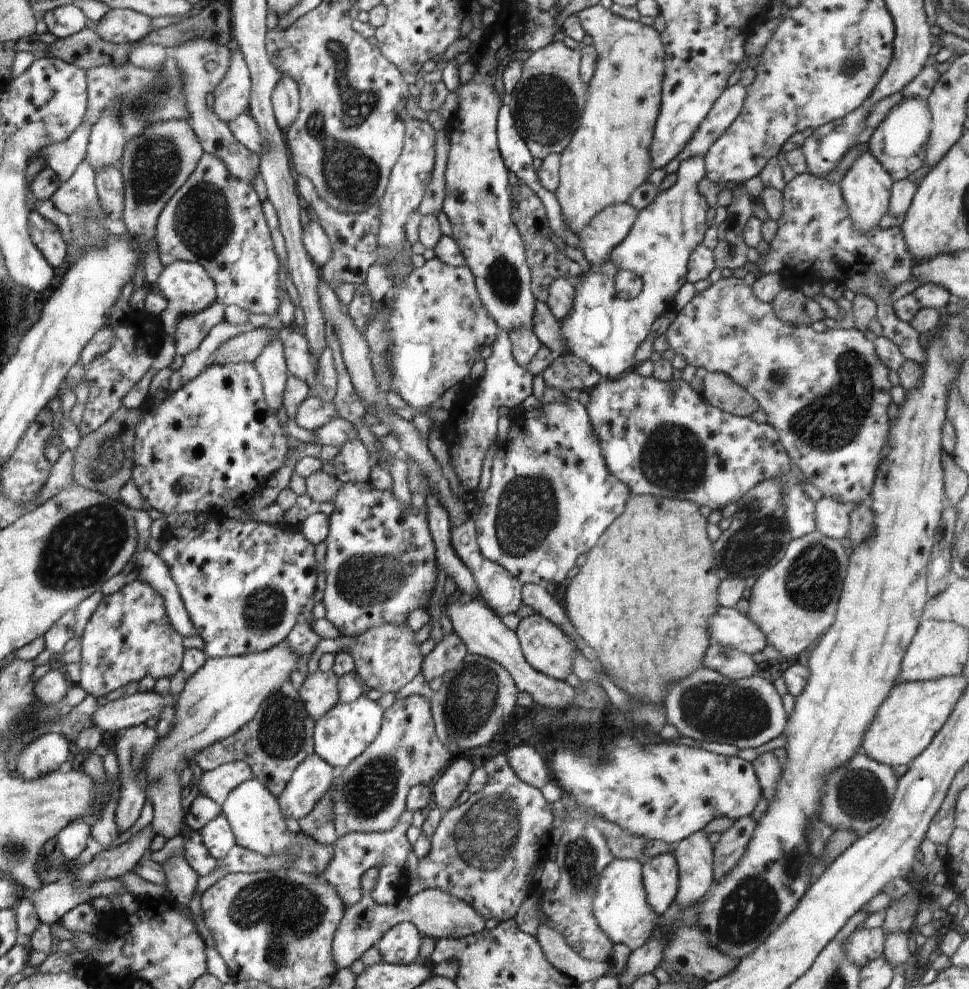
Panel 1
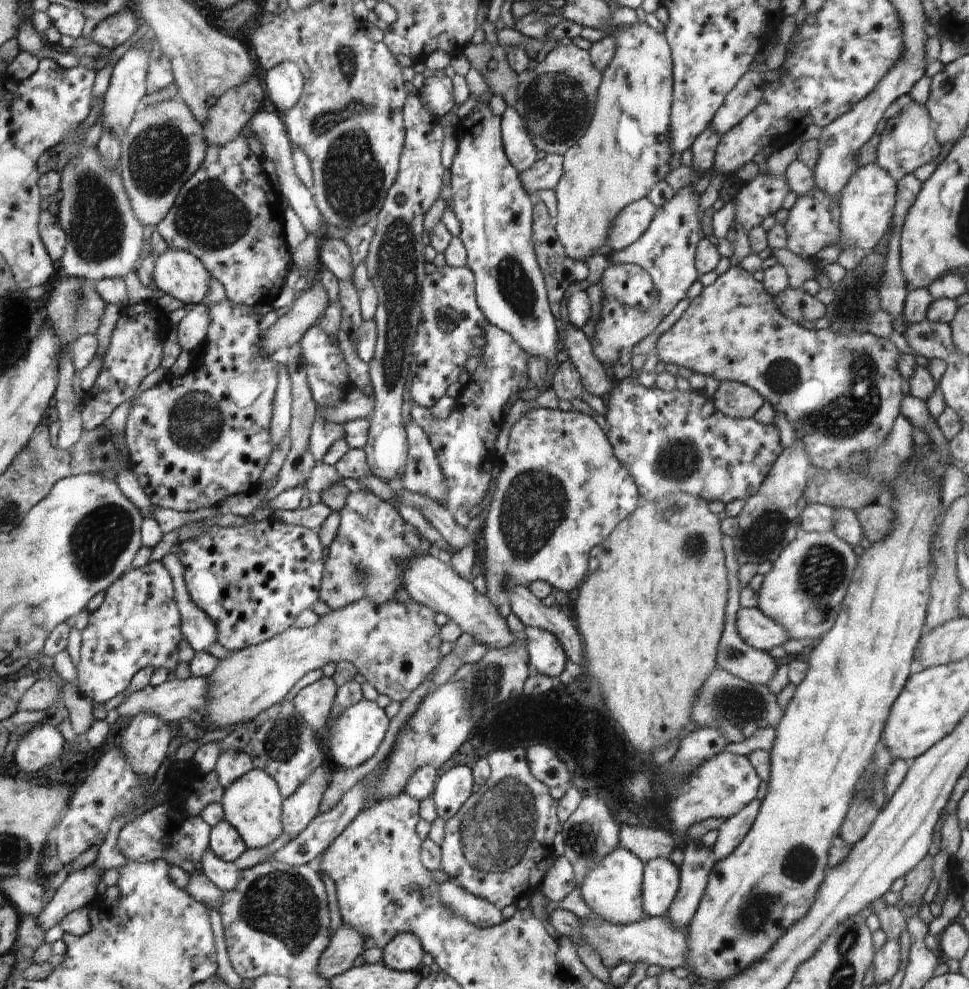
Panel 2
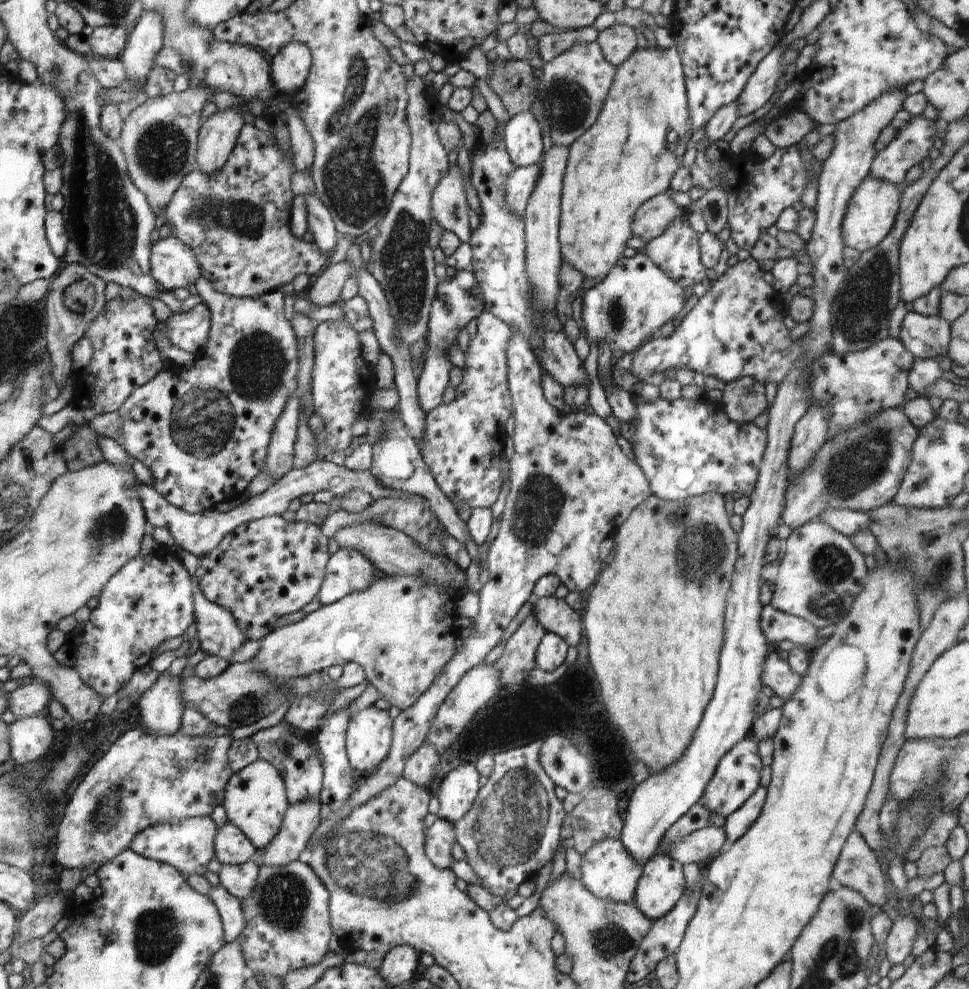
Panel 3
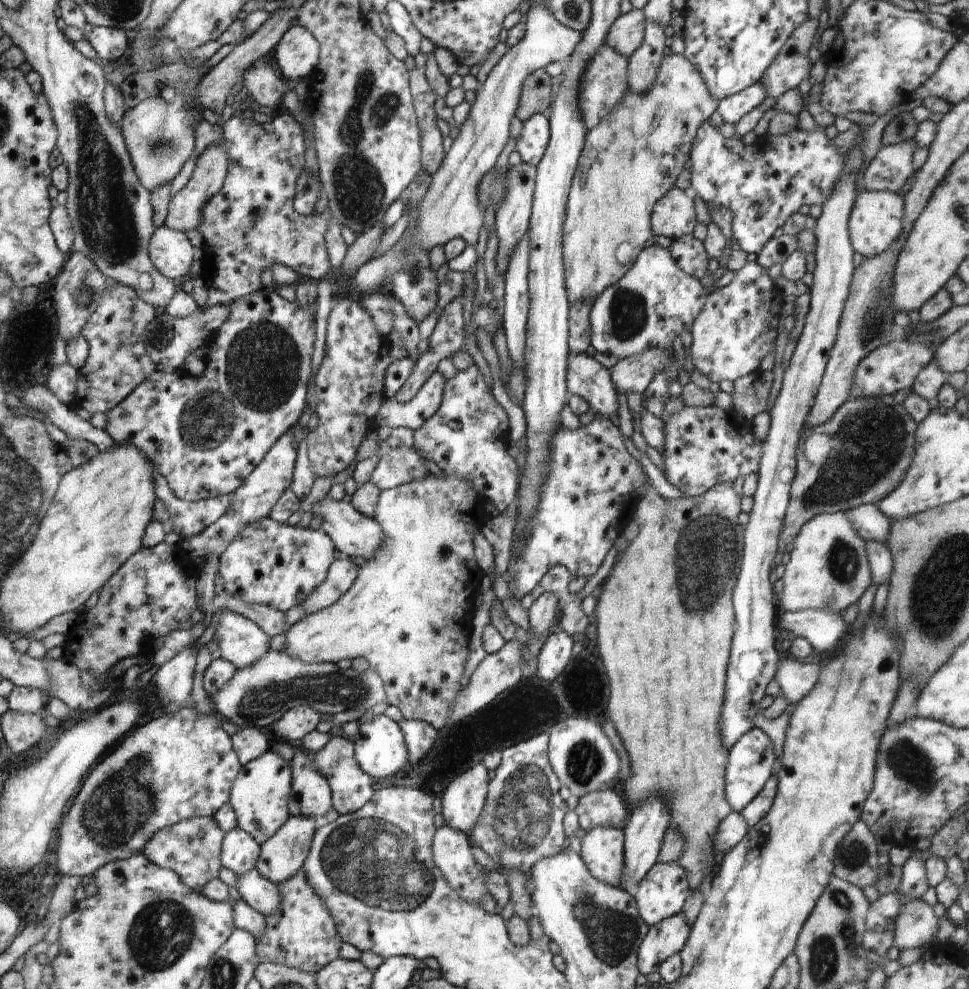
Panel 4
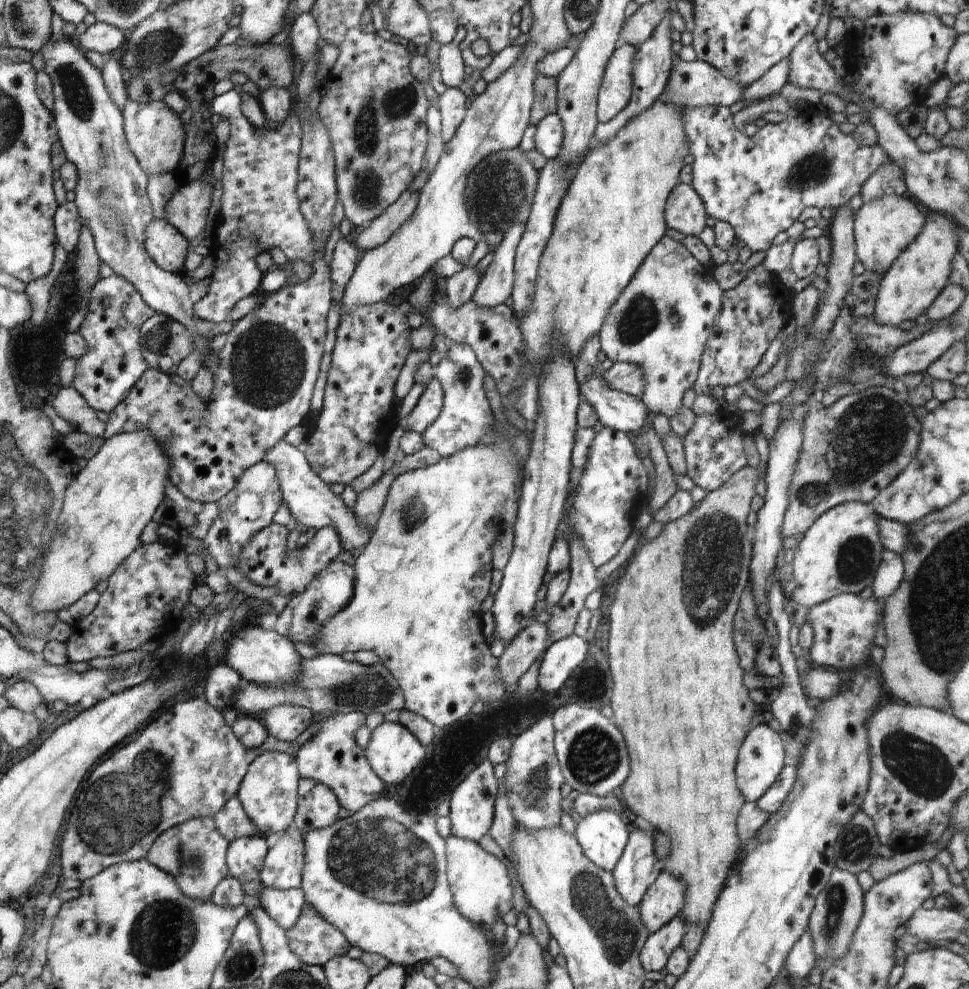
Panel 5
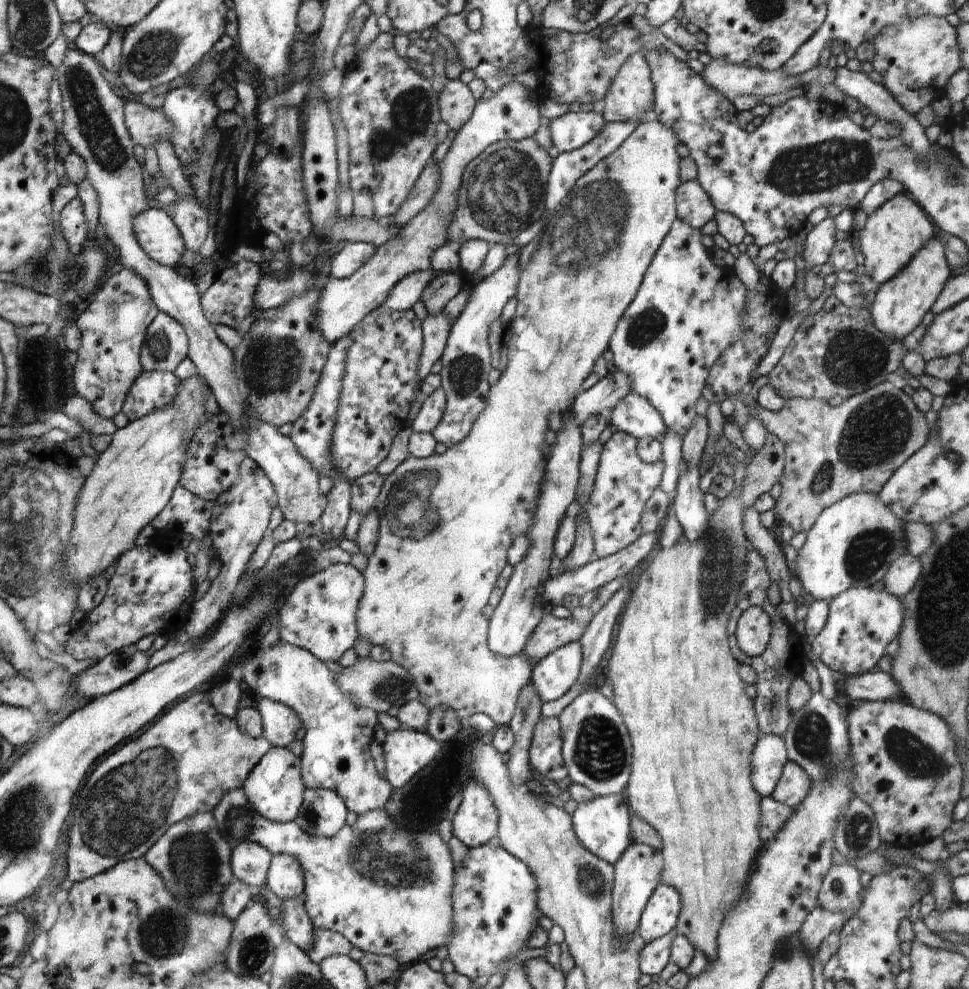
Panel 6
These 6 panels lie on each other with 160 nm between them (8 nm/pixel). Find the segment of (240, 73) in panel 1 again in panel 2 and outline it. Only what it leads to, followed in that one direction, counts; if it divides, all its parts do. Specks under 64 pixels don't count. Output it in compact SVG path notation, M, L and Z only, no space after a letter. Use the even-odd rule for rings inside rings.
M254 78L248 79L242 87L231 88L217 97L204 125L207 144L222 147L240 135L260 111L263 90L260 78Z

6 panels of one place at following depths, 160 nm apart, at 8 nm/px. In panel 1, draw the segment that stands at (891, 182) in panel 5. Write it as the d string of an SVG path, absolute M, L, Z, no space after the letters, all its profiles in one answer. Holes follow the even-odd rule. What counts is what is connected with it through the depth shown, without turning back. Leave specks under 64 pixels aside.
M903 97L892 107L888 116L870 135L867 148L886 169L893 181L912 178L912 173L923 166L925 146L931 131L931 112L927 99Z

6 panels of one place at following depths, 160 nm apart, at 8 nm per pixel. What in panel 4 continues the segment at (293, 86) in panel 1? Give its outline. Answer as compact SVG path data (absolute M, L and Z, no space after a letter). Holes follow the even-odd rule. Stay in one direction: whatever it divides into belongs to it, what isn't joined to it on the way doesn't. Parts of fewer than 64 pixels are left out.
M292 24L275 49L274 56L285 79L306 79L318 69L318 42L300 24Z

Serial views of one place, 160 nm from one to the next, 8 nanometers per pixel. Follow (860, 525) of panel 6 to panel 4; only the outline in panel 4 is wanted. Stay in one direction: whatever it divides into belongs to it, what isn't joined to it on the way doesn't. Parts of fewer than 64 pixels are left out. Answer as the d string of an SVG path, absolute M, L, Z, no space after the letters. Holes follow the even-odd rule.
M846 512L823 513L808 520L794 540L794 550L785 559L786 572L782 576L784 588L777 595L778 607L784 611L830 610L846 612L854 602L859 602L868 587L873 584L872 572L866 554L866 542L854 532L852 520Z

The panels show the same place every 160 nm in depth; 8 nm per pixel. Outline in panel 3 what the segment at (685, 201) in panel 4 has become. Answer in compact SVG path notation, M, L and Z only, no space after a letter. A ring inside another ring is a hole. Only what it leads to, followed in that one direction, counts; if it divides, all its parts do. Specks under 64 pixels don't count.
M662 193L649 198L638 207L631 231L633 236L640 236L644 242L648 242L659 237L672 221L686 215L683 207L676 206L669 195Z

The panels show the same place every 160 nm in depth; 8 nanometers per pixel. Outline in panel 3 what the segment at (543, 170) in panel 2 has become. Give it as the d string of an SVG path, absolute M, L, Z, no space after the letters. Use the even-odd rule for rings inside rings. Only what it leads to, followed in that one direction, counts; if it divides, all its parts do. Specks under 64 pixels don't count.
M541 164L515 167L508 175L505 201L511 211L524 214L528 199L541 175Z

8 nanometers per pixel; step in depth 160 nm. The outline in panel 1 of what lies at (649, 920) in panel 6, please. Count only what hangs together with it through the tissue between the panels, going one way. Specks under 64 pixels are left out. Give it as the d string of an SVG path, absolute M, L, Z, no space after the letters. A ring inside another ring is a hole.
M673 853L648 857L642 862L648 904L661 915L675 900L679 889L679 866Z

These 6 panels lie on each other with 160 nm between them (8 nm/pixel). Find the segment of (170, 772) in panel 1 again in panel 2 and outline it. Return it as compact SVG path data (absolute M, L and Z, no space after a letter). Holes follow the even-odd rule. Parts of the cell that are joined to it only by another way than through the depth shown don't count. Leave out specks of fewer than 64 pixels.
M362 599L341 611L330 611L314 626L304 629L292 626L274 639L231 652L219 660L218 667L207 676L211 681L210 711L207 712L211 727L206 732L251 721L267 708L282 703L284 696L305 674L340 661L351 662L379 694L404 702L440 662L440 638L438 626L434 624L434 611L412 599L408 604L394 600L383 605Z

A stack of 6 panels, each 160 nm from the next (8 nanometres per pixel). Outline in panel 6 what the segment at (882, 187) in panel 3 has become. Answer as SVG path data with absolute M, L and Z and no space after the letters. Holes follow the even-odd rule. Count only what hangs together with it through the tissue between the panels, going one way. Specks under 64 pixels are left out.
M902 192L868 215L864 228L854 236L858 239L858 251L864 255L865 274L880 286L896 276L911 256L934 236L934 224L917 201L908 192Z

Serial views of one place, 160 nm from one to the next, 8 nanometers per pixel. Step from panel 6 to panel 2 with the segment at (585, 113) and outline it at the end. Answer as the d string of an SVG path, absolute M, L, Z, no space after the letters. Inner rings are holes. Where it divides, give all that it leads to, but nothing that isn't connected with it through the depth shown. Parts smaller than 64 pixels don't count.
M506 107L502 117L501 139L508 160L521 173L528 170L536 161L537 148L530 140L526 126L514 107Z

